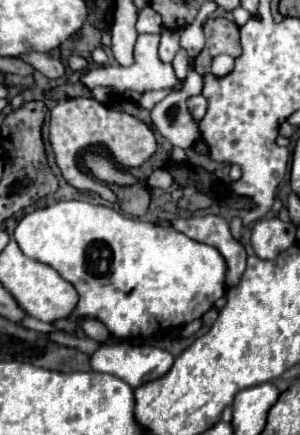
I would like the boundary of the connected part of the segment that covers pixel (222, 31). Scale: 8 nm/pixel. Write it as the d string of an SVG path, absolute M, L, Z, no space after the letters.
M209 18L205 22L205 48L199 52L199 56L193 60L195 70L205 76L209 74L211 60L219 54L229 54L237 58L241 54L239 44L239 26L225 18Z

